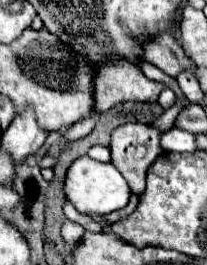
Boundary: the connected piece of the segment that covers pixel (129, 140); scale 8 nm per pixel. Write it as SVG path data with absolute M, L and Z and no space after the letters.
M140 125L136 133L122 133L122 127L118 127L112 133L112 163L136 195L144 191L148 167L164 153L160 145L162 133L162 129L152 125Z

